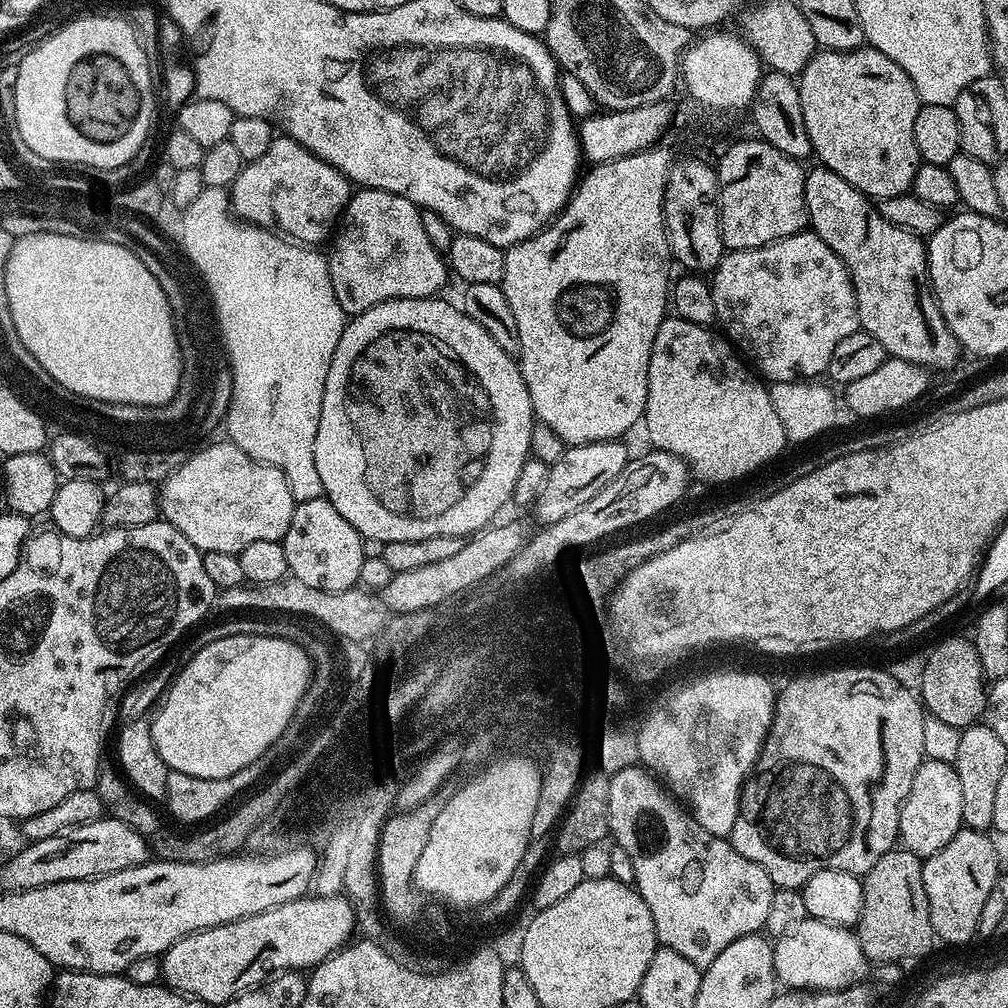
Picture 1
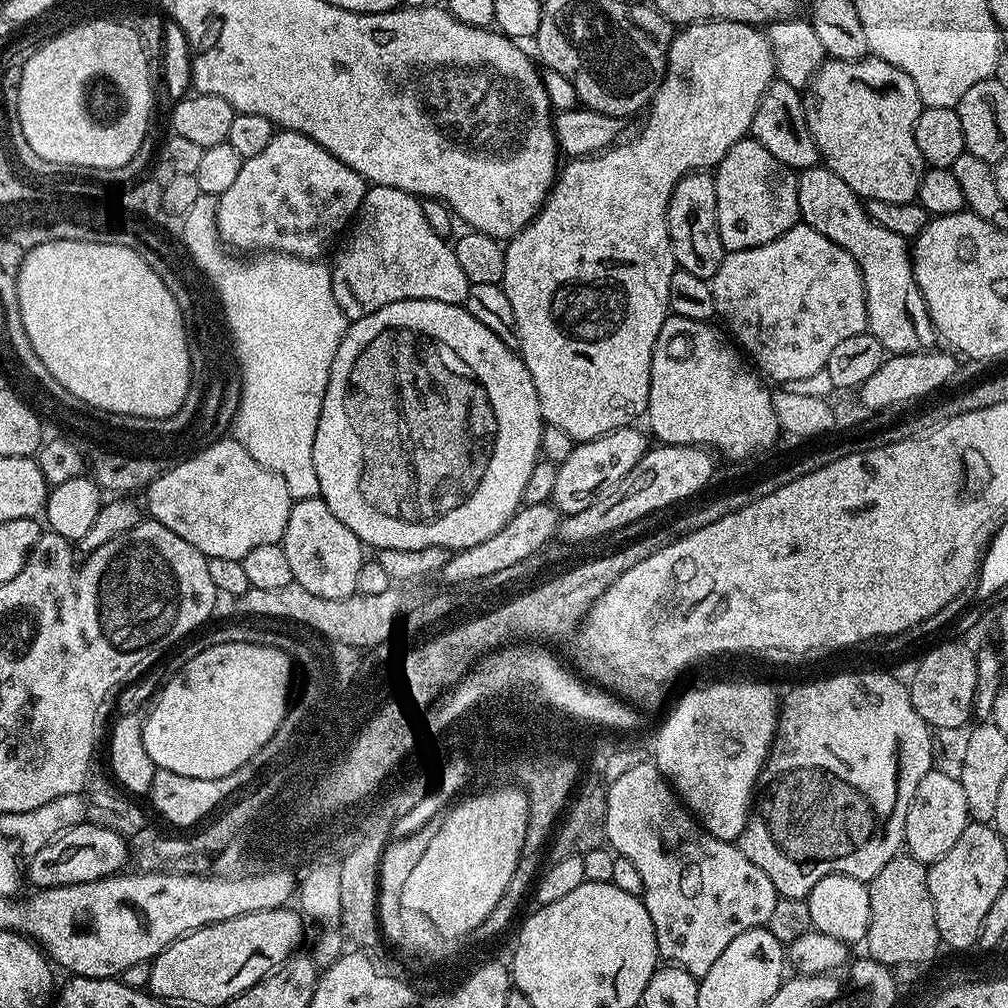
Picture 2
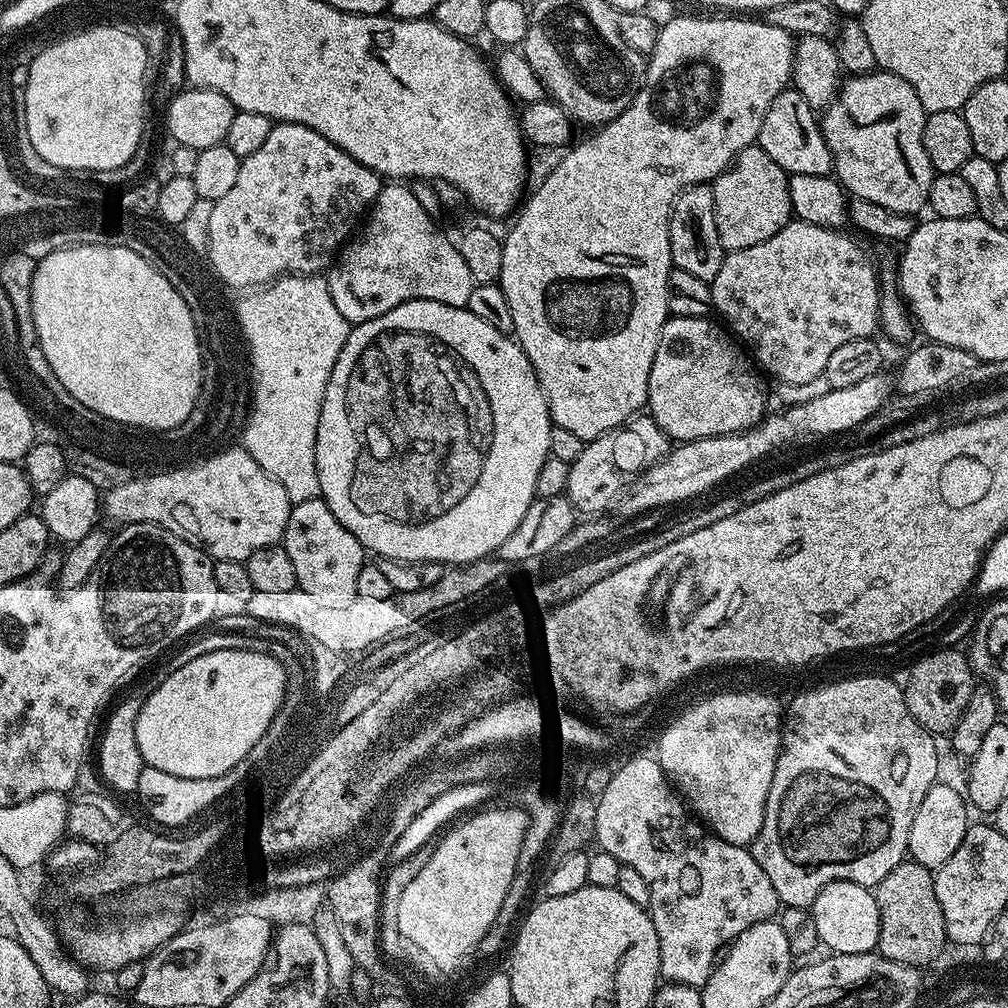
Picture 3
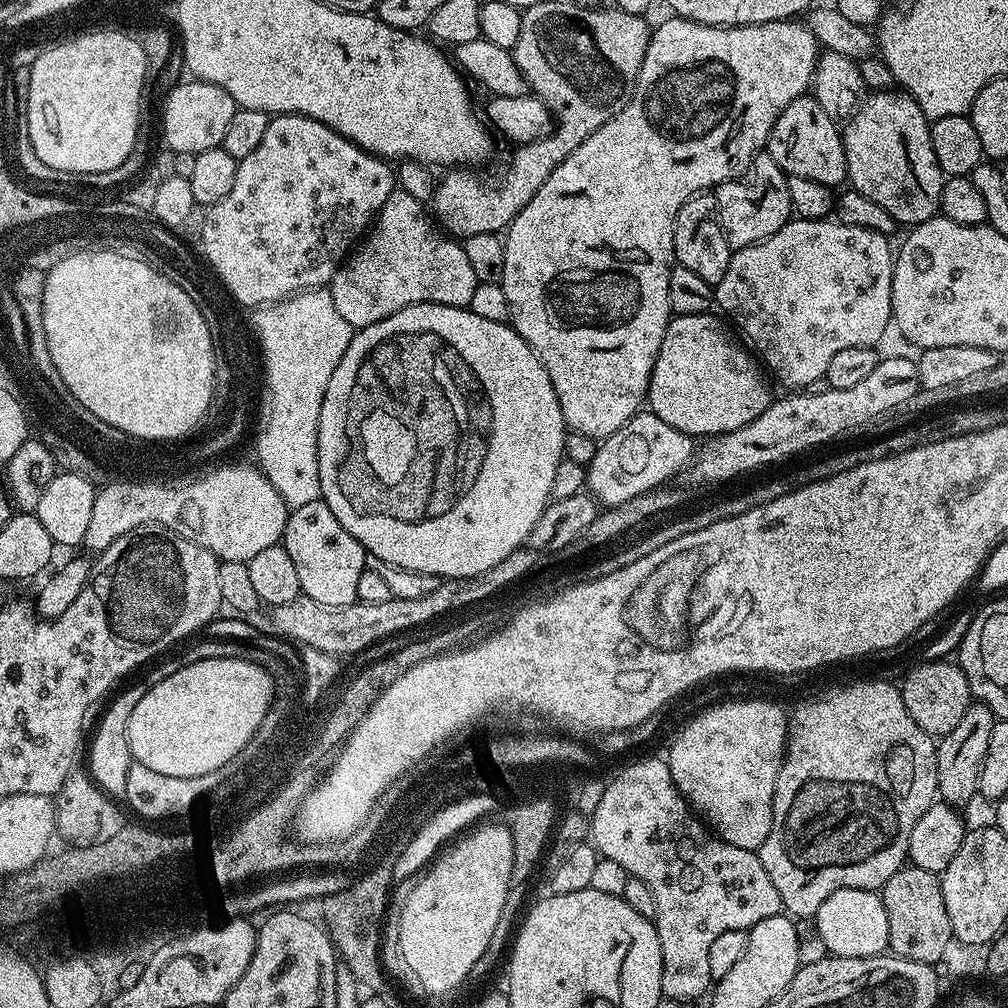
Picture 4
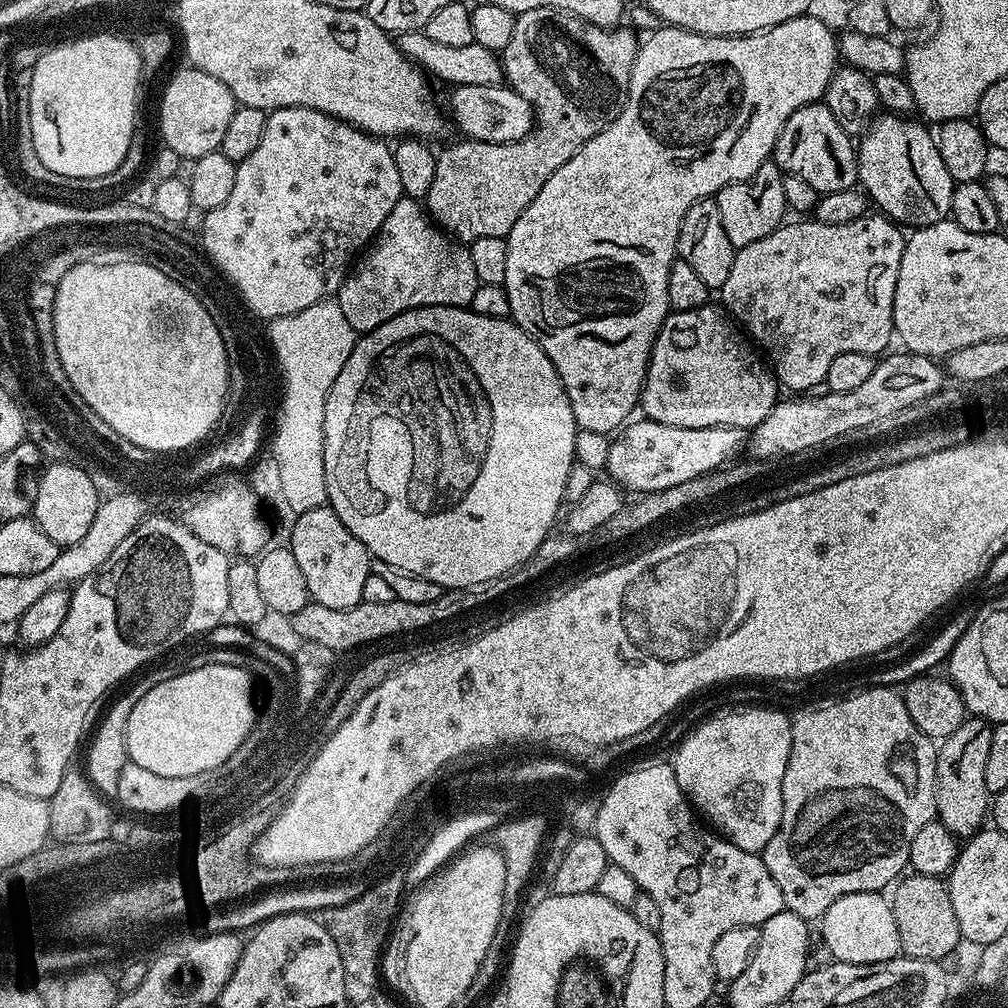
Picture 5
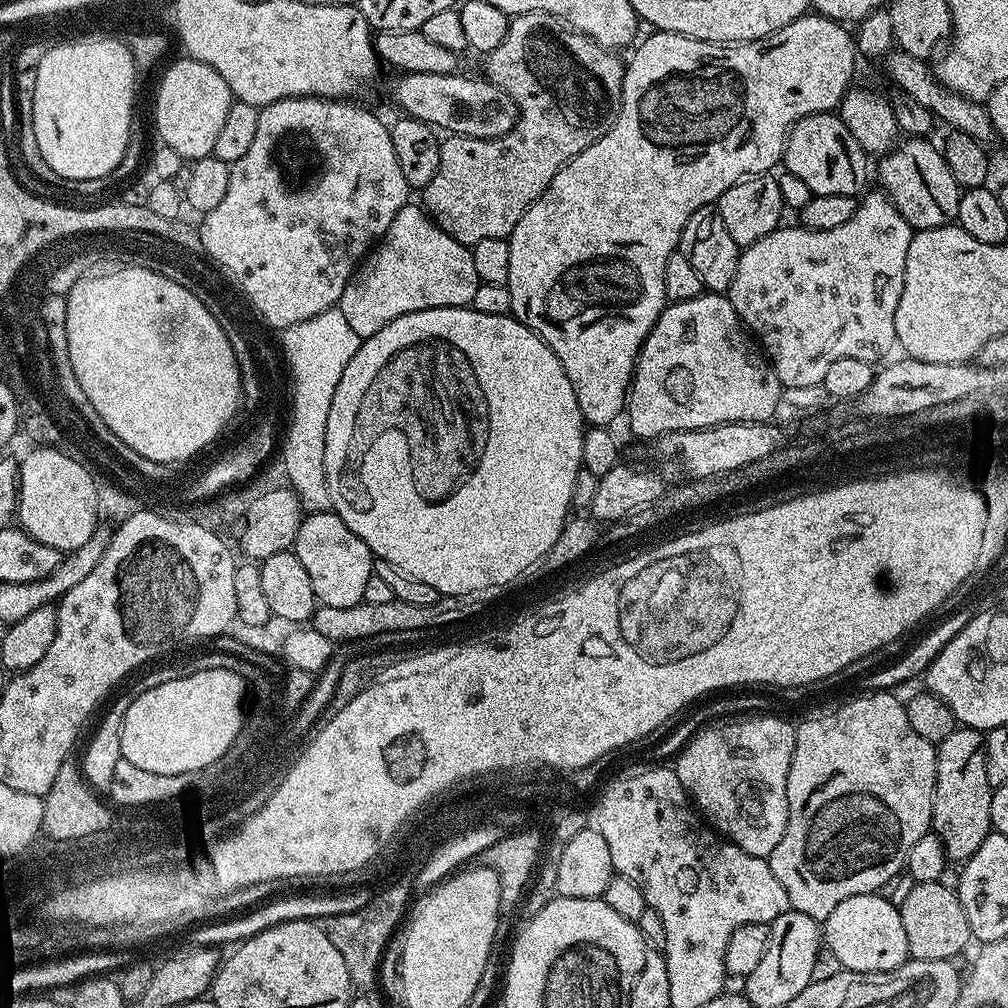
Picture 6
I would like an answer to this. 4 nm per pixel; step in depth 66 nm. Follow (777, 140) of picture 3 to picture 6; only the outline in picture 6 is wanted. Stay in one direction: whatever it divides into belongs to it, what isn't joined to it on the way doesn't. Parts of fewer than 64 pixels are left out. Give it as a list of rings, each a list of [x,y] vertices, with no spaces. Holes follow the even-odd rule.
[[[832,112],[810,114],[794,124],[784,144],[783,167],[794,178],[802,178],[813,196],[846,194],[859,197],[865,191],[870,157],[862,150],[858,138]],[[864,188],[864,189],[863,189]],[[861,191],[861,192],[860,192]]]

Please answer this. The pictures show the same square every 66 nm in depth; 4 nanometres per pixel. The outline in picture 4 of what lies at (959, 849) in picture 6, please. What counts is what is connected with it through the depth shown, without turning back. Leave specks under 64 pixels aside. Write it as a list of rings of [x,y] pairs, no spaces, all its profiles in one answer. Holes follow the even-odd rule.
[[[972,703],[962,714],[962,722],[950,730],[936,744],[936,786],[938,796],[943,803],[953,806],[968,804],[978,792],[978,778],[982,770],[982,762],[986,758],[986,746],[990,746],[990,730],[994,730],[996,717],[985,704]]]

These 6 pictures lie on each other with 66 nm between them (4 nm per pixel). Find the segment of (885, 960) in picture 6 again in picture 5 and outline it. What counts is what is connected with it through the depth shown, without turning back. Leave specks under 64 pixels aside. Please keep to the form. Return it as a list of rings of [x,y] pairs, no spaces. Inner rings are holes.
[[[859,892],[838,898],[824,911],[818,927],[822,942],[841,964],[873,964],[897,959],[901,955],[898,926],[894,922],[892,905],[880,892]]]

